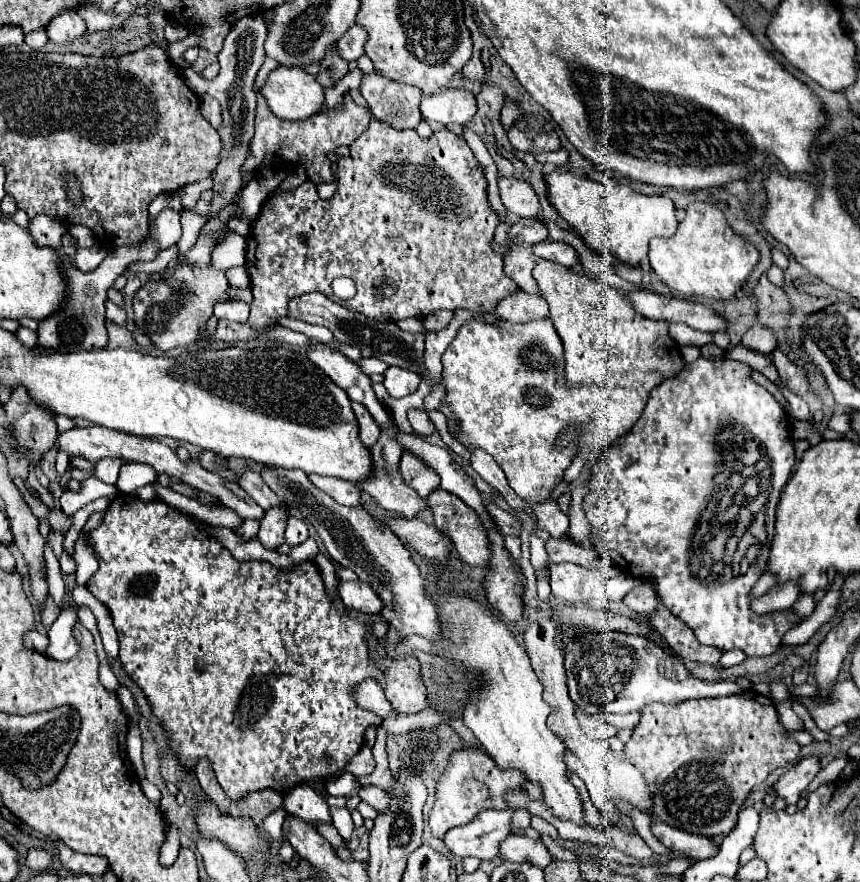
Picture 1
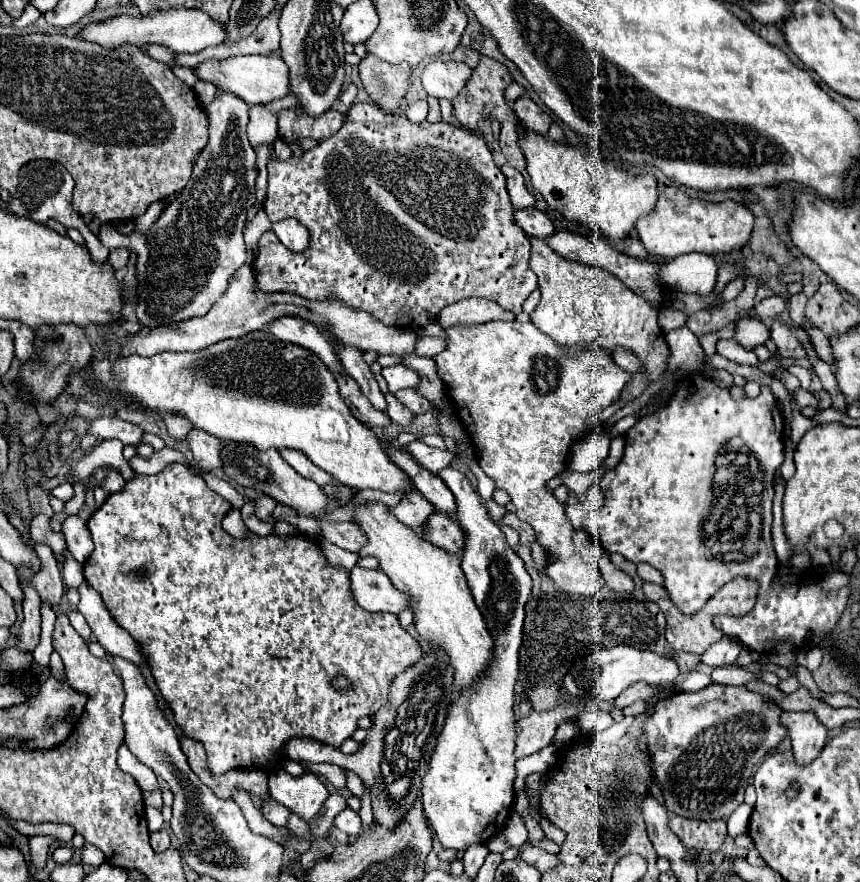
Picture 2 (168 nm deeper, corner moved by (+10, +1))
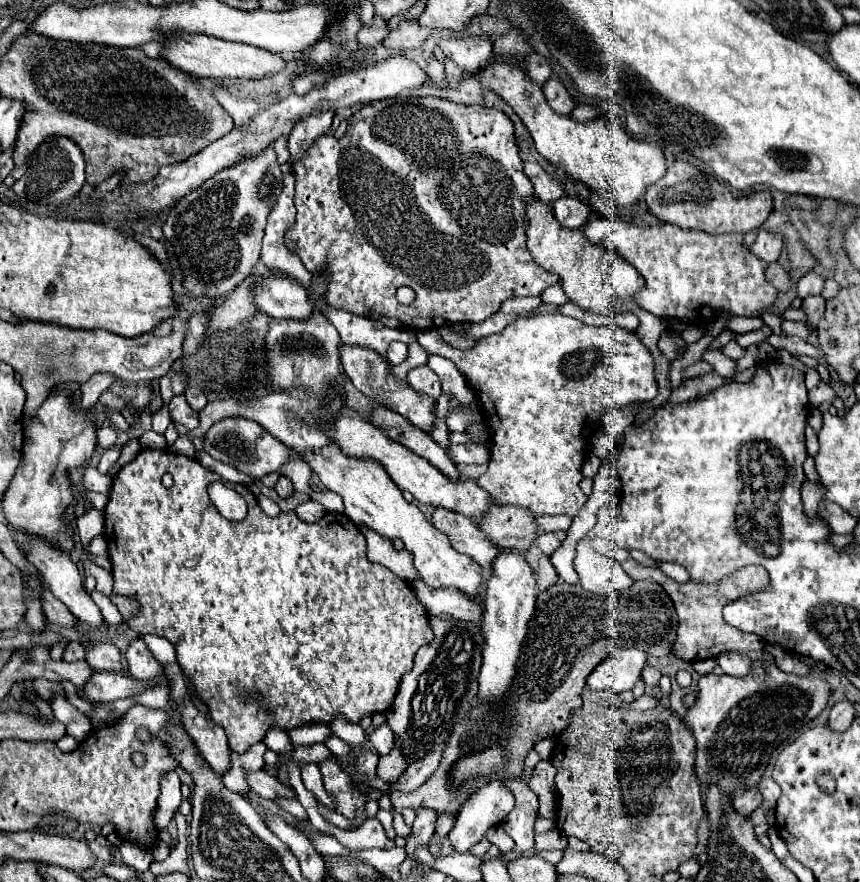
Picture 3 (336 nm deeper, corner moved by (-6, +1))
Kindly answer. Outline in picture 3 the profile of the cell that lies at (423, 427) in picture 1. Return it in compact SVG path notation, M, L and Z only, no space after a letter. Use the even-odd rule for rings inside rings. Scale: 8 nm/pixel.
M428 365L424 367L416 367L408 373L408 385L420 393L420 395L426 395L430 399L438 399L440 393L442 393L442 387L440 387L440 379L436 377L436 373L432 373L428 369Z

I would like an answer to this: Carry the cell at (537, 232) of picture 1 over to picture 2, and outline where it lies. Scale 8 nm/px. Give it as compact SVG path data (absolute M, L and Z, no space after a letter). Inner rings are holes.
M530 207L530 209L518 209L516 211L516 223L532 237L542 237L542 239L546 239L548 235L552 235L554 233L554 223L552 223L552 219L544 213L544 211L540 211L540 209L536 209L536 207Z

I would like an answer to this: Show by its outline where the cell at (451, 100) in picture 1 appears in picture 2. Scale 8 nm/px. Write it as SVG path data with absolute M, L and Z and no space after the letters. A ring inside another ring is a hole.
M430 61L422 73L424 91L436 99L454 99L468 83L472 69L462 61Z

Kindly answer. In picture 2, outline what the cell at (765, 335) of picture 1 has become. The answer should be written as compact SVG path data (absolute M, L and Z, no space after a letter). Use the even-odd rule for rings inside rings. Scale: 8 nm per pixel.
M772 295L772 297L766 297L764 301L756 303L754 305L754 311L758 313L758 319L764 321L766 325L770 325L778 313L782 313L782 309L786 307L786 299L780 297L780 295Z

